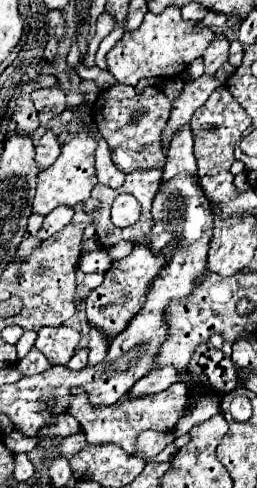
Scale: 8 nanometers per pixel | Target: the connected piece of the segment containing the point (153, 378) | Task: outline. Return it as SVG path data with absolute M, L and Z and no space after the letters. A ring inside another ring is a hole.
M164 365L160 369L152 369L148 375L144 375L130 393L136 395L148 395L148 393L160 393L168 389L172 383L178 383L182 377L182 371L178 371L174 365Z

